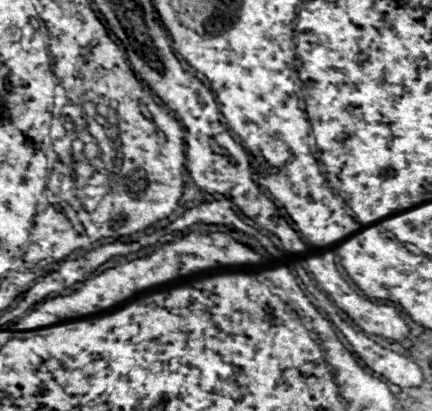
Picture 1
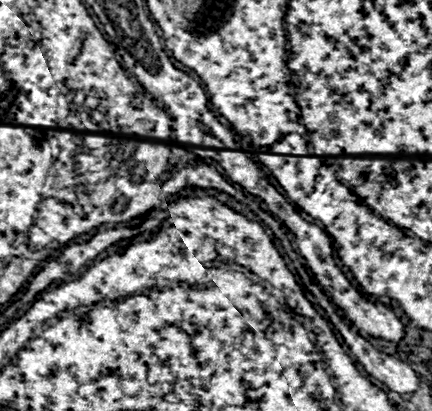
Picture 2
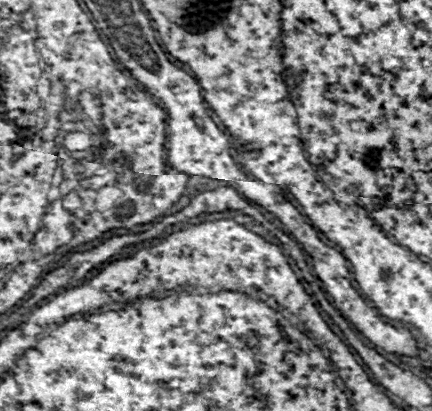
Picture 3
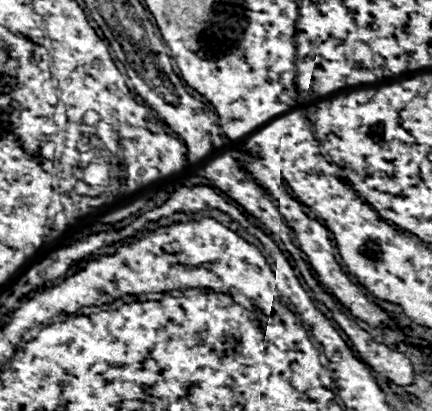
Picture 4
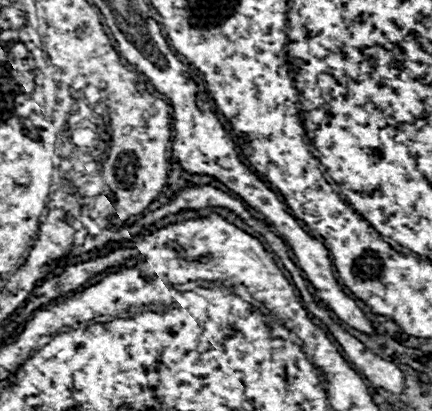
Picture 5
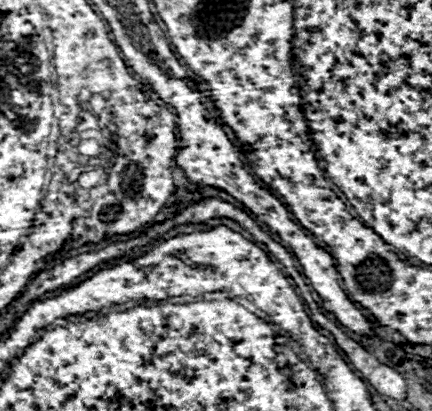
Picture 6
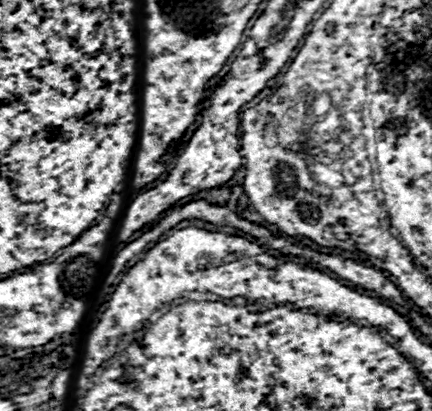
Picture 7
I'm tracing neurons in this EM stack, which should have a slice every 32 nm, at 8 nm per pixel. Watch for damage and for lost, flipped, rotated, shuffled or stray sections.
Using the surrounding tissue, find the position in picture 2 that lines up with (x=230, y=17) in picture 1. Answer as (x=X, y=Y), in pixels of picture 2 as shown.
(x=221, y=13)

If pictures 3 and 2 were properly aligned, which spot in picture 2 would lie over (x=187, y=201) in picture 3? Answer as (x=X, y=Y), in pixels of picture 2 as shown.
(x=169, y=178)

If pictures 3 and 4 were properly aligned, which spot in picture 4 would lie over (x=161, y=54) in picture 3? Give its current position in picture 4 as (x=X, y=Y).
(x=178, y=83)

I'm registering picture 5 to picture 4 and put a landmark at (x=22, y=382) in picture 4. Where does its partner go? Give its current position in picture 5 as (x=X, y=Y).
(x=33, y=384)

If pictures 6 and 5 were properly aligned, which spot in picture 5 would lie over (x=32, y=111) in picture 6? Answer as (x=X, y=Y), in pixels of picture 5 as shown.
(x=38, y=120)

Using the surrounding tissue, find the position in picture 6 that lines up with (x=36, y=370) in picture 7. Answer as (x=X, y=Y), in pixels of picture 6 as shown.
(x=416, y=367)

